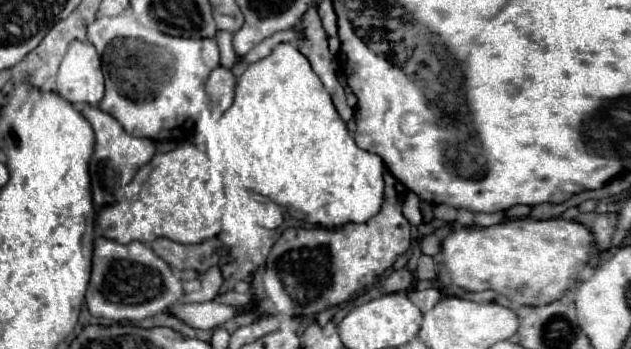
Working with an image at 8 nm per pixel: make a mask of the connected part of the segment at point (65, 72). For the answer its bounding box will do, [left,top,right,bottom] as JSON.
[57,39,103,105]

